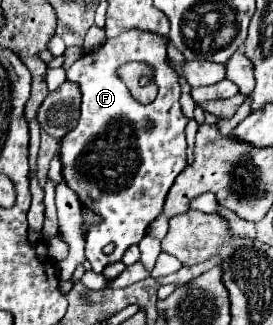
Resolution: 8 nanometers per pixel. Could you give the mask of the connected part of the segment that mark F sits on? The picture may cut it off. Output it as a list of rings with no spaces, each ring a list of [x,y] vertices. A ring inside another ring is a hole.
[[[126,31],[114,39],[106,39],[104,45],[92,53],[84,53],[70,69],[66,69],[66,81],[78,83],[82,93],[82,113],[78,125],[68,131],[58,147],[62,161],[62,177],[68,187],[78,195],[82,207],[90,207],[94,215],[100,215],[100,223],[86,227],[86,259],[92,263],[94,273],[110,263],[122,259],[124,251],[130,245],[140,243],[146,235],[148,225],[160,215],[164,197],[172,187],[176,175],[186,167],[186,137],[184,129],[188,125],[186,115],[180,107],[180,83],[176,73],[168,67],[166,55],[166,37],[148,33],[148,31]],[[128,61],[140,61],[154,69],[152,81],[158,85],[158,97],[150,105],[136,103],[128,87],[116,77],[116,67]]]

